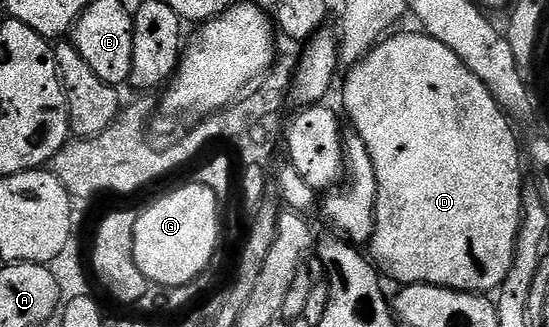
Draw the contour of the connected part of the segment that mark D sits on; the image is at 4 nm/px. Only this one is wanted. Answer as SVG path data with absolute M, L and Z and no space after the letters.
M400 32L392 33L390 36L383 39L378 46L374 46L373 49L363 57L360 62L355 63L346 71L347 79L343 82L343 106L347 109L347 114L351 117L354 133L359 135L361 140L365 140L365 148L369 148L369 156L373 156L373 168L377 172L377 196L375 197L375 231L371 237L369 243L369 258L372 263L384 275L387 274L393 281L399 282L398 284L418 284L420 286L444 286L447 290L462 290L469 294L477 294L480 292L495 292L498 291L499 285L505 280L505 276L509 276L509 268L513 264L515 259L515 249L519 243L519 232L523 228L523 196L525 193L525 187L523 187L523 166L519 163L519 142L515 139L515 134L511 131L511 126L508 115L499 107L498 102L495 101L495 97L487 91L487 85L478 78L478 76L472 72L459 57L453 53L449 48L445 48L445 44L441 44L435 38L429 37L422 32L416 32L416 34L399 34Z

